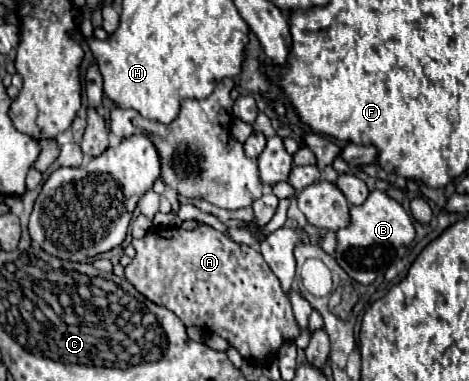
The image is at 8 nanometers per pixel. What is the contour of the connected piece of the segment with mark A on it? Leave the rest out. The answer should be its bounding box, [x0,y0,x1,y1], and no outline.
[125,226,301,364]

